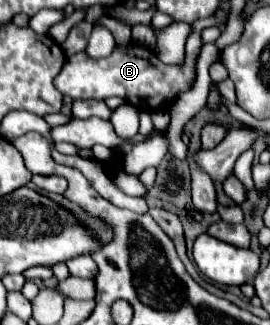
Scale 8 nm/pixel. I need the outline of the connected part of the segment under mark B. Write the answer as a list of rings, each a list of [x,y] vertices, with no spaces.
[[[215,16],[201,18],[191,24],[194,30],[187,38],[183,66],[165,66],[163,62],[159,62],[155,52],[151,52],[143,46],[137,46],[137,44],[129,44],[127,48],[117,46],[111,56],[99,58],[99,60],[91,60],[85,52],[71,56],[67,60],[67,64],[63,66],[61,74],[57,76],[55,86],[71,98],[105,100],[109,96],[119,96],[125,102],[135,104],[137,108],[155,108],[155,104],[159,106],[161,102],[169,102],[169,100],[165,100],[165,96],[171,96],[171,100],[173,100],[179,92],[185,92],[193,86],[195,62],[197,62],[197,56],[201,50],[202,29],[209,28],[209,26],[219,26],[219,24],[221,22]]]

